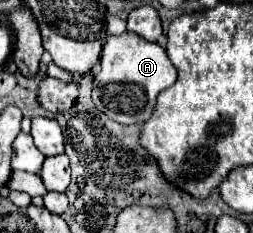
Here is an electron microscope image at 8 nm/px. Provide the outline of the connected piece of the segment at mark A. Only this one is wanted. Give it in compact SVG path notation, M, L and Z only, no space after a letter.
M123 32L105 40L101 50L101 70L95 74L91 96L97 110L107 114L111 120L119 124L141 124L151 116L157 94L173 86L175 80L177 70L165 48L157 42L145 42L145 38L139 38L137 34Z

